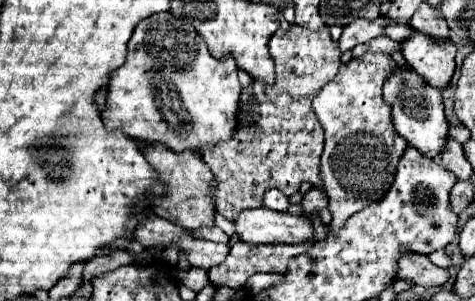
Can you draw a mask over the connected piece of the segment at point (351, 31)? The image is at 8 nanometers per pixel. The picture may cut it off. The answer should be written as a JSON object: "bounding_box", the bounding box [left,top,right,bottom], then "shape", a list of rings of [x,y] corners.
{"bounding_box":[338,17,388,51],"shape":[[[378,17],[376,21],[352,21],[350,25],[344,27],[344,33],[338,41],[340,51],[350,51],[354,45],[382,35],[382,27],[386,23],[388,23],[386,17]]]}

